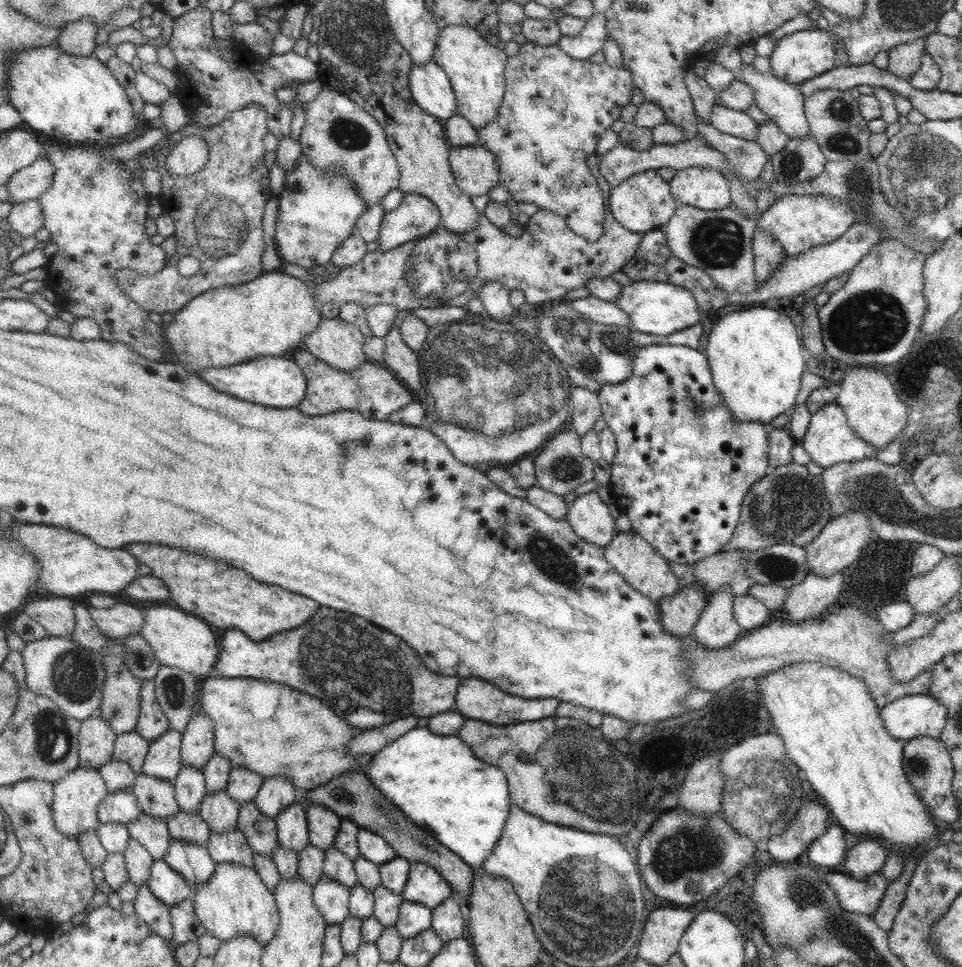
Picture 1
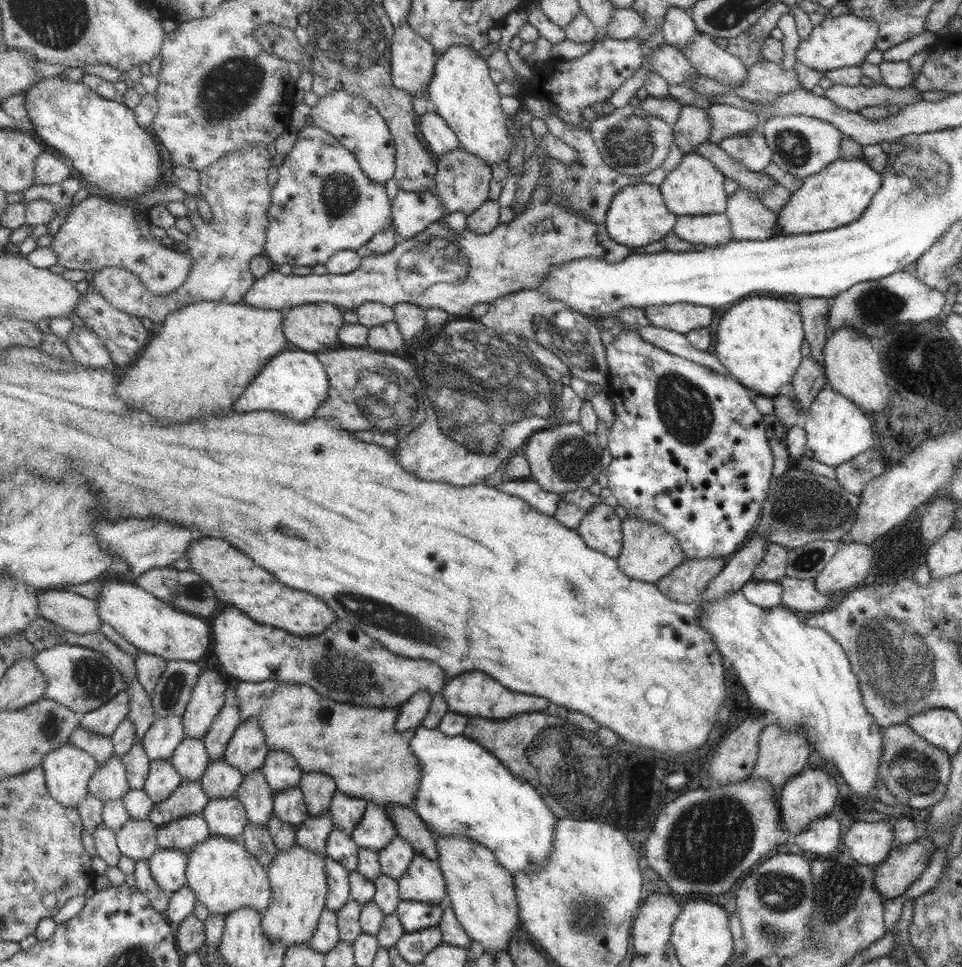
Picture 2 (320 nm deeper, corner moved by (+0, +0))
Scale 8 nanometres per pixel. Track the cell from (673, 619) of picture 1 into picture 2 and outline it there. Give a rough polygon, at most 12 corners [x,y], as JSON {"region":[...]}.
{"region":[[723,557],[685,558],[655,584],[671,600],[697,602]]}

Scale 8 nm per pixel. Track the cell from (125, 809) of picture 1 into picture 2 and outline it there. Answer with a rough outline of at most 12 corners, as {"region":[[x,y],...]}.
{"region":[[111,756],[90,781],[103,803],[131,790],[121,757]]}

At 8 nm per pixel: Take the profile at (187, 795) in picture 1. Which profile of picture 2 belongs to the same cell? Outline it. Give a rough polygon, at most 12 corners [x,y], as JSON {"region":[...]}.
{"region":[[186,738],[172,758],[184,781],[202,778],[212,760],[203,738]]}

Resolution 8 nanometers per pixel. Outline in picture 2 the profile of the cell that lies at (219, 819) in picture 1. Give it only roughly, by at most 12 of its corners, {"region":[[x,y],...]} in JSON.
{"region":[[227,760],[211,762],[202,776],[210,800],[237,796],[244,775]]}

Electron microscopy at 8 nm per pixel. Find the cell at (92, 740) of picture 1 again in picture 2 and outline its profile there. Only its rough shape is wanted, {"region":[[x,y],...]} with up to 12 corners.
{"region":[[131,695],[82,715],[85,730],[113,737],[131,712]]}

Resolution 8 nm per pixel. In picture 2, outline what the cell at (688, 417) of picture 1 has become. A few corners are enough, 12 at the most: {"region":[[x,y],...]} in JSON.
{"region":[[622,330],[604,475],[687,559],[739,550],[773,476],[734,377]]}

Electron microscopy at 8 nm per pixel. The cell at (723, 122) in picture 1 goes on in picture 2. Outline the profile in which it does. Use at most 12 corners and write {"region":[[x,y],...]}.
{"region":[[683,105],[672,124],[673,144],[691,153],[709,136],[706,112]]}

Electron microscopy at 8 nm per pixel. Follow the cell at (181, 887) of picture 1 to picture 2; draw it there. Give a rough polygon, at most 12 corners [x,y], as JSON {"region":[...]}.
{"region":[[164,849],[150,859],[160,885],[177,892],[188,885],[189,852]]}

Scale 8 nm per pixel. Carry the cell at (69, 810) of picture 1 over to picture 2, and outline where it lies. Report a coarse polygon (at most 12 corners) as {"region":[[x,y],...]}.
{"region":[[69,743],[42,768],[51,796],[78,808],[100,764]]}

